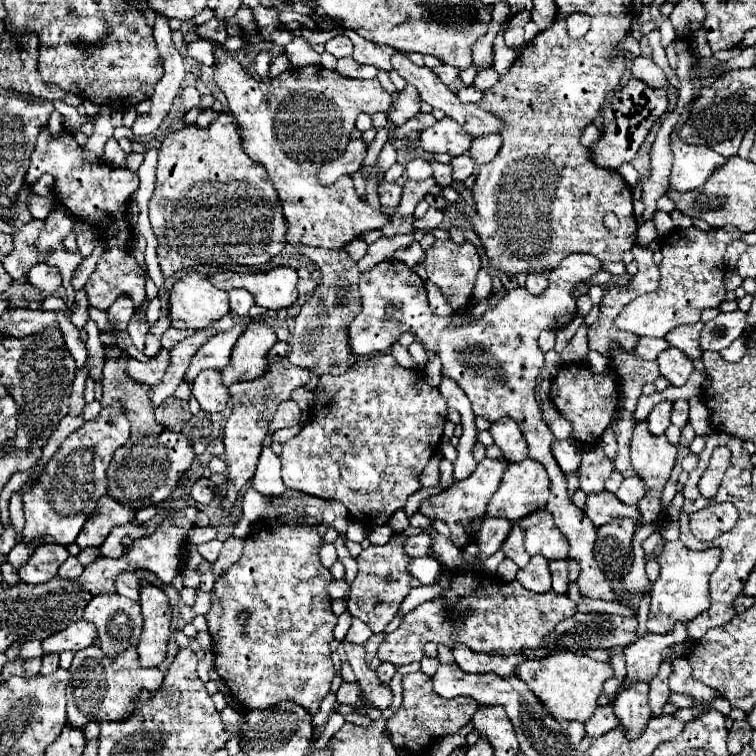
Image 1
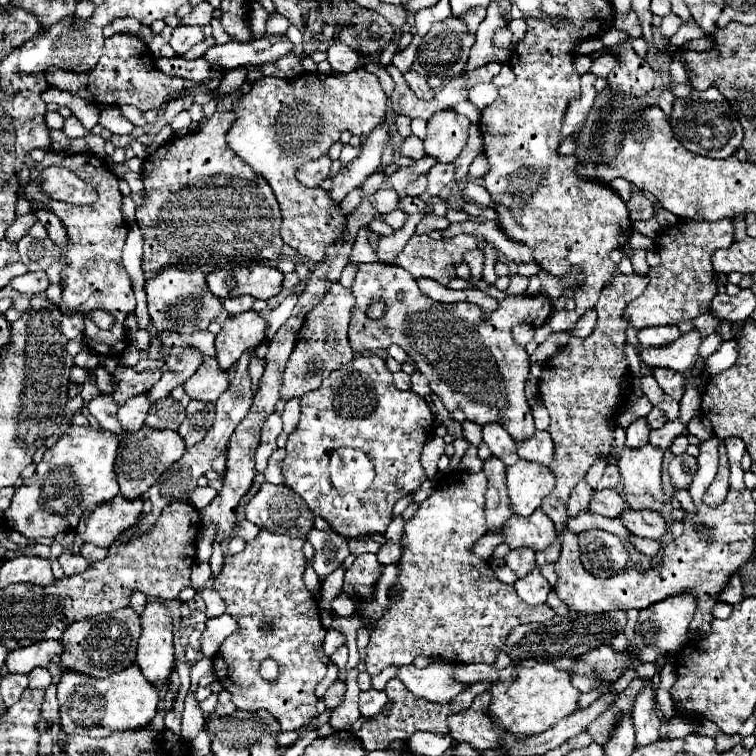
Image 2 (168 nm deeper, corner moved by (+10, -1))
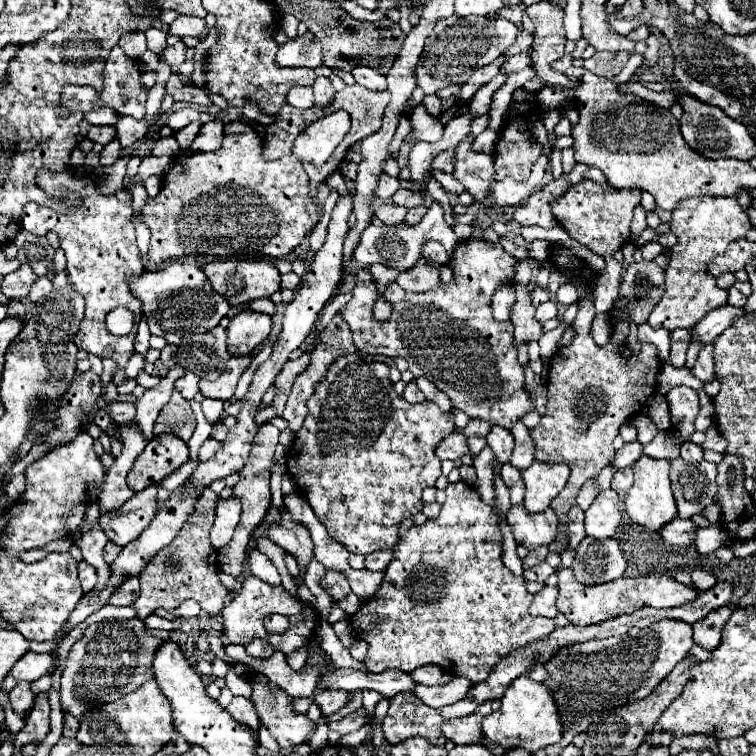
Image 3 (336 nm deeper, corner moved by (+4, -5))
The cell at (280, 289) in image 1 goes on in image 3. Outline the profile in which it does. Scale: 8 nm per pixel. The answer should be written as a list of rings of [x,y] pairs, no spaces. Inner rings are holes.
[[[226,259],[226,261],[212,261],[202,267],[206,277],[210,279],[212,287],[230,303],[242,305],[258,297],[270,297],[272,293],[280,291],[280,273],[270,261],[246,261],[246,259]]]

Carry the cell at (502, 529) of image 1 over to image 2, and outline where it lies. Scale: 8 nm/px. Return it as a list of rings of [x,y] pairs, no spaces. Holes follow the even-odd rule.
[[[488,457],[482,471],[488,477],[486,491],[486,533],[500,533],[504,521],[512,515],[510,503],[506,497],[506,465],[498,457]]]

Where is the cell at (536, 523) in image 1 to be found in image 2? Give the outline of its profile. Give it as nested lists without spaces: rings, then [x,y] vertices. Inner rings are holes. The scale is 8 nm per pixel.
[[[536,509],[530,517],[510,517],[502,527],[504,543],[512,549],[530,547],[534,551],[544,551],[556,541],[554,523],[546,513]]]

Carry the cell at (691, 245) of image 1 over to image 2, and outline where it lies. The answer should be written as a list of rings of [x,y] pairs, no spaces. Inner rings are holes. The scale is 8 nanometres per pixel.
[[[684,219],[674,227],[664,229],[664,233],[656,237],[660,265],[650,269],[650,285],[626,307],[622,315],[624,321],[636,329],[644,329],[656,325],[678,325],[706,313],[712,297],[718,293],[710,259],[716,249],[732,245],[732,233],[732,221],[726,219],[716,223]]]

